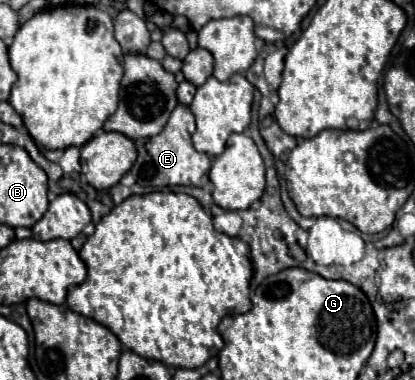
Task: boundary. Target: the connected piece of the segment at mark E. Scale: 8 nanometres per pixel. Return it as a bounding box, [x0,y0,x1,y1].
[132,105,212,187]

